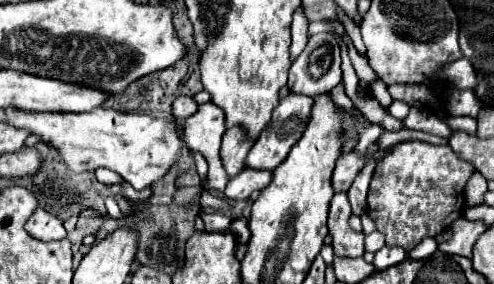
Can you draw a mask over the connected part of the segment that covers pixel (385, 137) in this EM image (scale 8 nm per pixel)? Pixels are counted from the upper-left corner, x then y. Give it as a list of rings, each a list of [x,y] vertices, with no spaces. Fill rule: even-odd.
[[[404,128],[399,131],[385,131],[376,142],[381,149],[387,149],[399,142],[406,140],[420,140],[434,145],[448,144],[447,138],[442,138],[422,131]]]

